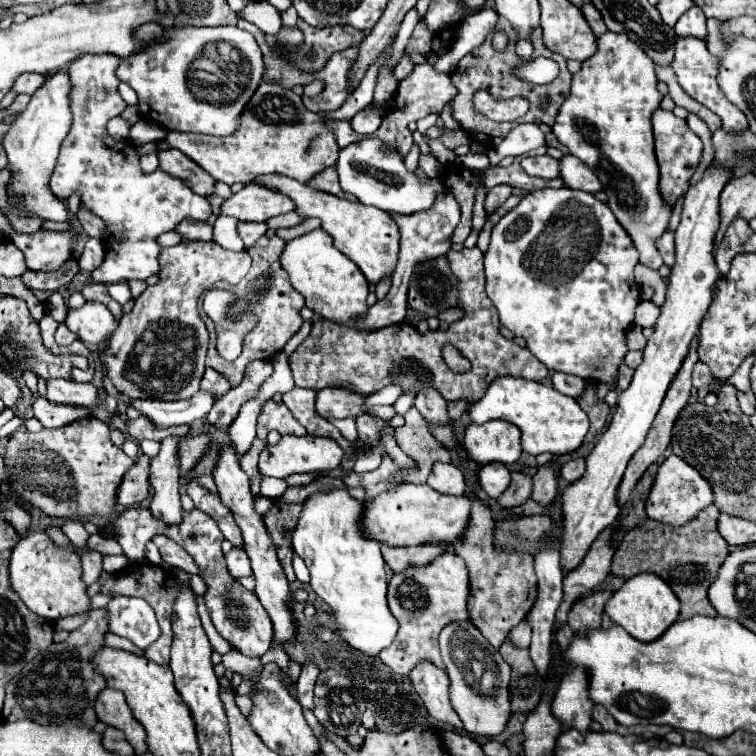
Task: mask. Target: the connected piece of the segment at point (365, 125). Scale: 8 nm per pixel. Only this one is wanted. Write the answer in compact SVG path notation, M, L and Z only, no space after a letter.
M357 113L351 119L351 127L361 135L375 133L379 129L379 125L381 125L381 119L379 119L379 115L373 115L373 113Z

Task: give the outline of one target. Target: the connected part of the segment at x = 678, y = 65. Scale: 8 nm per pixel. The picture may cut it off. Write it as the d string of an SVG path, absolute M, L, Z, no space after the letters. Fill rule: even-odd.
M677 37L675 41L675 59L671 63L673 71L677 73L679 85L685 89L687 95L691 95L697 103L709 107L713 113L717 113L723 121L723 129L725 131L741 131L747 129L747 119L745 115L733 105L729 103L729 99L723 95L721 87L717 85L717 59L713 59L713 55L709 55L705 43L697 37Z

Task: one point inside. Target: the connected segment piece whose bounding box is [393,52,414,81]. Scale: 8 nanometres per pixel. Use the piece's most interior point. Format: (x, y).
(405, 66)

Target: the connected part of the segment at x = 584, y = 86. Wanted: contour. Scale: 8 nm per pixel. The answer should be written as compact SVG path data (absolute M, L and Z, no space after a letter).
M607 31L597 39L597 53L573 75L571 95L551 127L559 143L593 169L607 195L607 207L639 251L639 263L649 269L663 265L657 239L669 229L671 205L659 191L659 165L653 147L651 115L663 95L657 91L653 61L625 33Z

